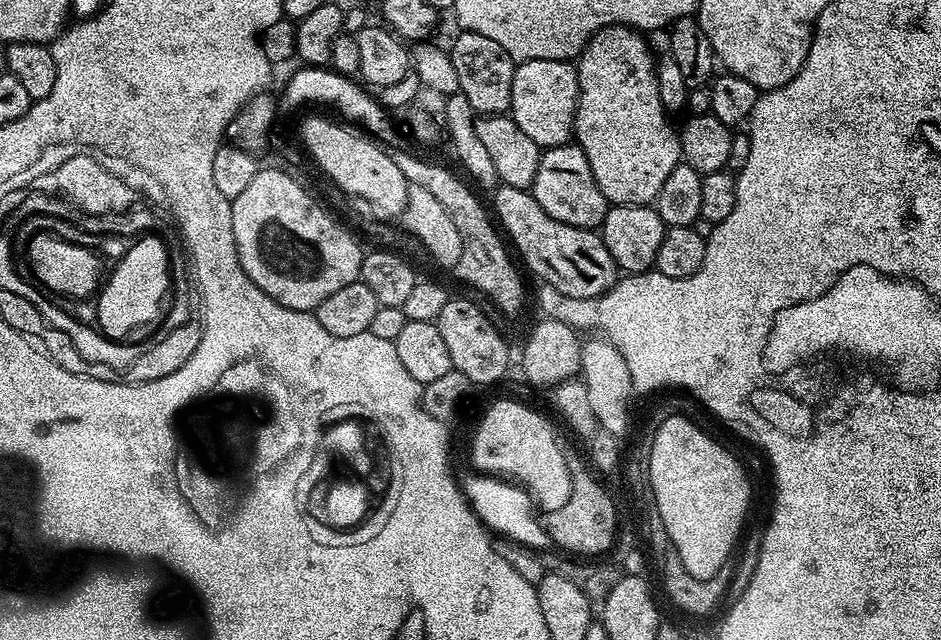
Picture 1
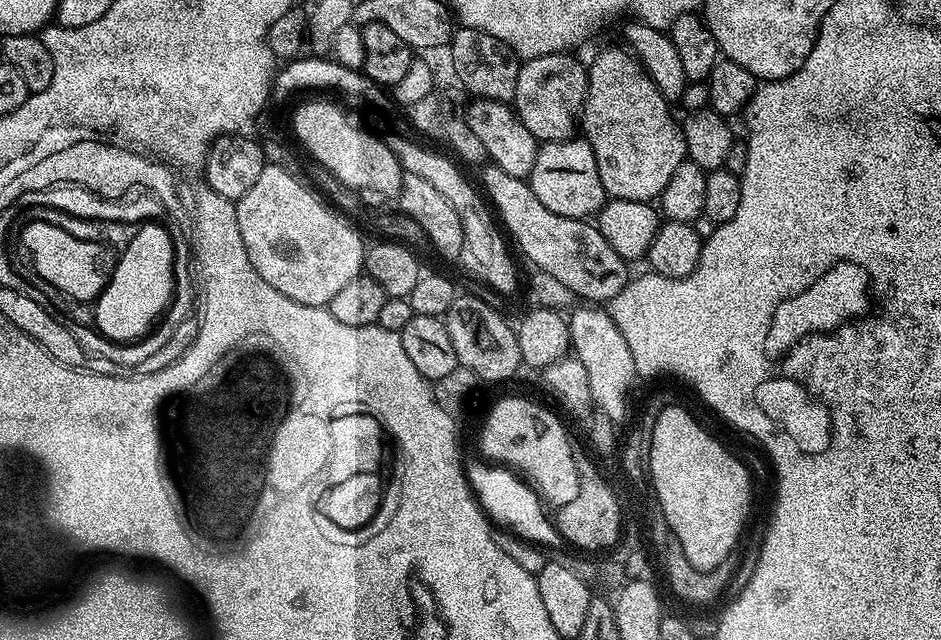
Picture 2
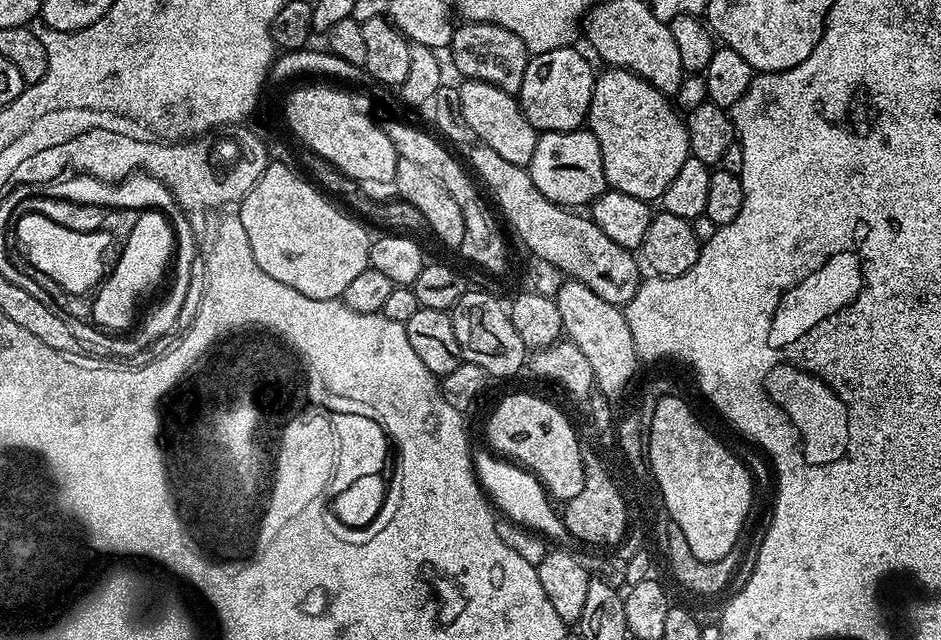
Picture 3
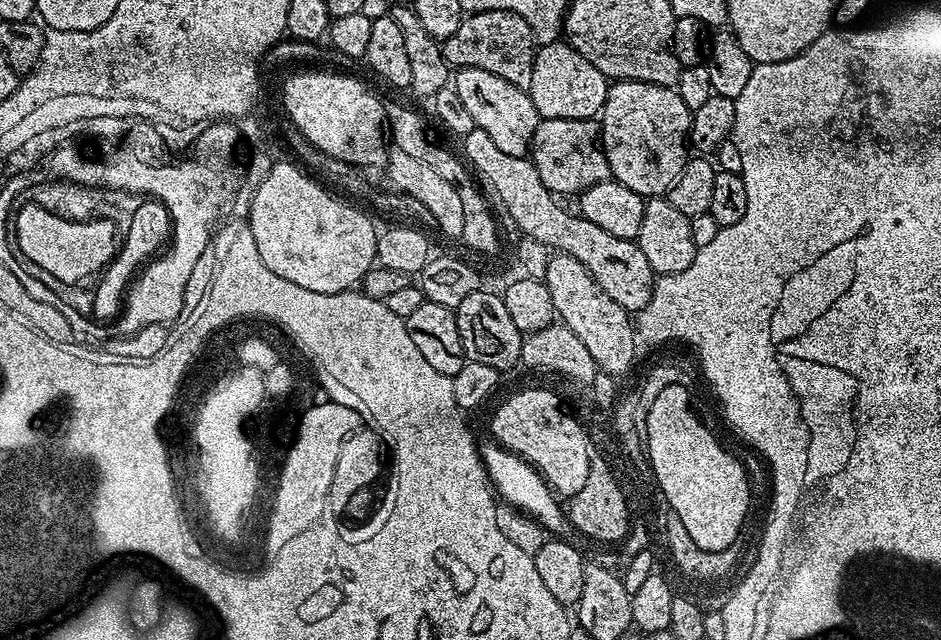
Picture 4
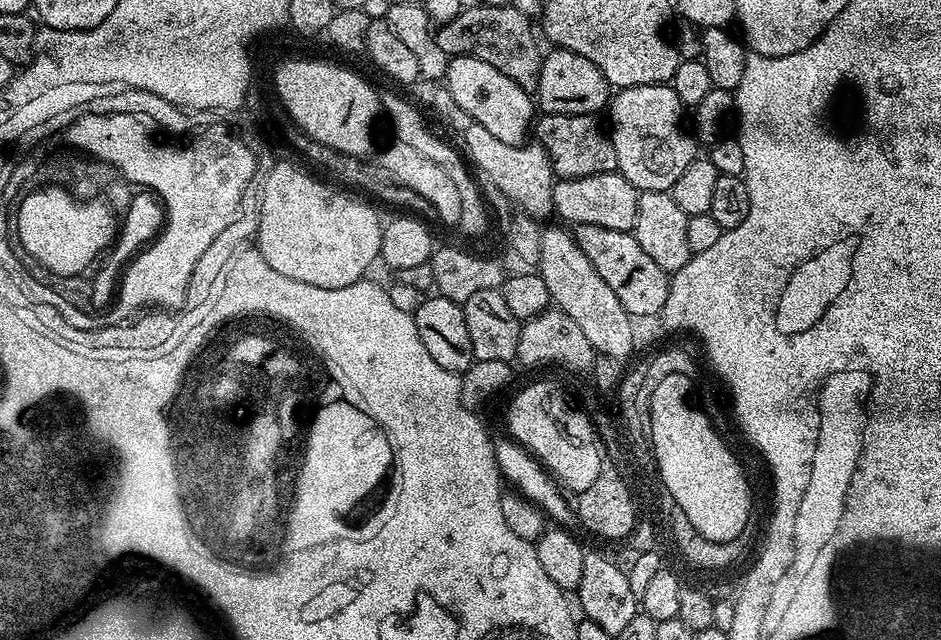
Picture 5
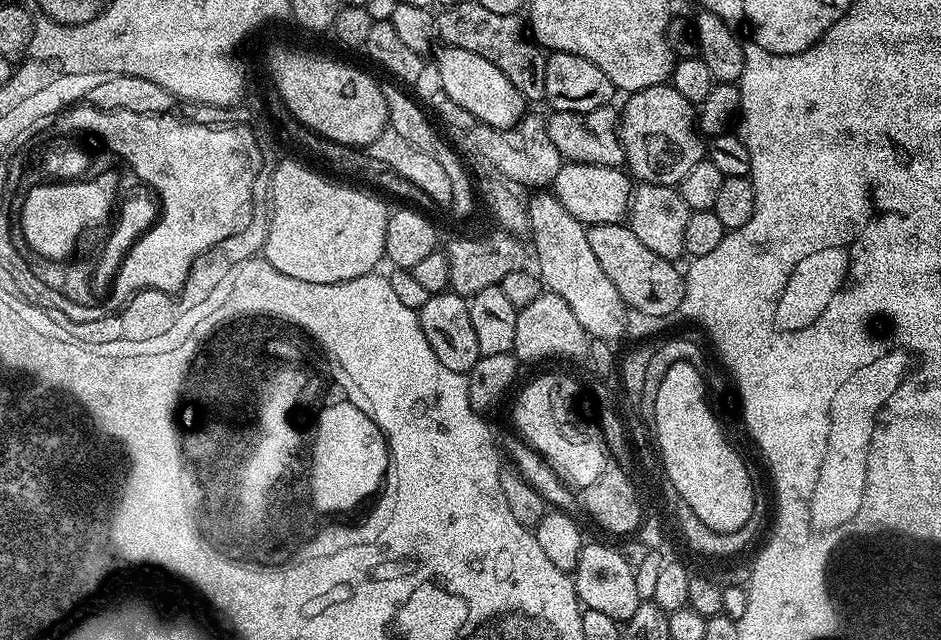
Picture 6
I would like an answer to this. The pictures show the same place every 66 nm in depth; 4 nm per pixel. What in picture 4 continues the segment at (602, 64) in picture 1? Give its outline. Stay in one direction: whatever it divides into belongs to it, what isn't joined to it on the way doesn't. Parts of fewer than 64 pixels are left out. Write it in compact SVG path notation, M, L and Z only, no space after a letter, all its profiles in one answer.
M637 80L609 83L598 117L598 135L612 171L611 179L630 186L639 196L663 197L690 158L691 127L692 113L675 88L660 88Z

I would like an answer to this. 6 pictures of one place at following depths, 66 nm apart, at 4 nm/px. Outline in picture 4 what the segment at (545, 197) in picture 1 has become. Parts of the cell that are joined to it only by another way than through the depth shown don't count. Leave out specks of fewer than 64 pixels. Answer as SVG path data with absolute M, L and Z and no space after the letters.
M570 118L541 119L540 125L532 135L530 159L536 165L538 178L557 197L579 197L590 186L609 179L612 171L606 162L604 146L598 135L598 124L595 119L571 120Z

